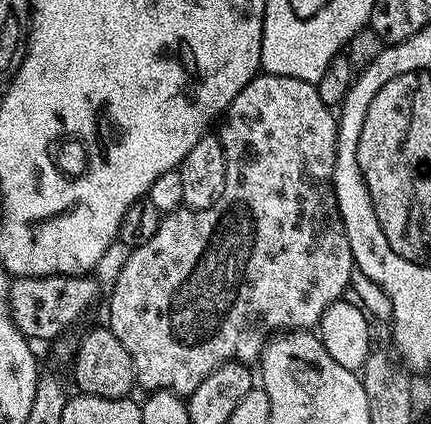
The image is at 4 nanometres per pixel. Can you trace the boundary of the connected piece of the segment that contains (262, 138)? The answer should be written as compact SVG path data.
M261 72L250 80L250 84L246 84L246 88L242 88L242 92L238 92L238 96L234 96L222 115L220 130L218 126L218 137L226 156L226 184L218 200L205 210L179 208L165 213L158 224L158 232L154 232L146 244L131 247L127 251L128 259L117 272L112 295L108 298L106 325L114 332L114 336L118 336L118 340L122 340L122 348L130 352L139 389L144 389L144 392L168 390L172 394L190 395L214 368L224 362L255 363L264 350L266 339L273 332L311 331L319 327L326 308L345 297L352 280L354 263L350 240L344 231L344 221L340 219L340 209L336 203L336 185L332 183L336 167L337 125L338 118L333 107L322 104L322 96L318 96L315 85L306 80L296 80L294 76L274 76Z

